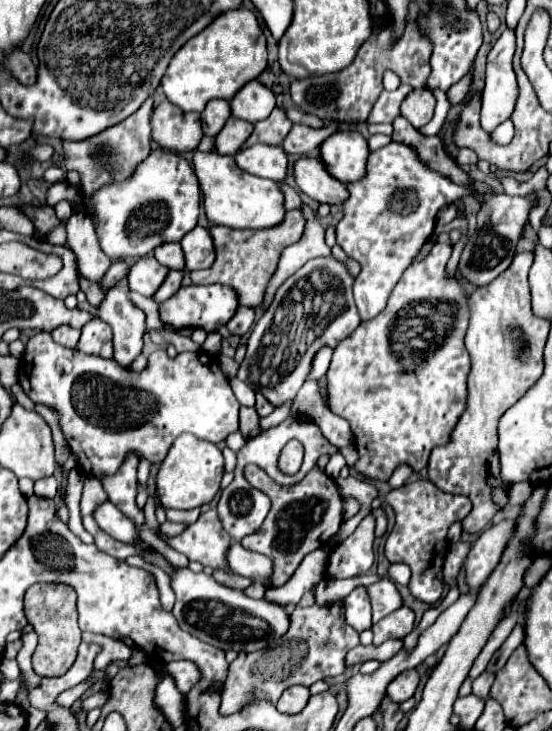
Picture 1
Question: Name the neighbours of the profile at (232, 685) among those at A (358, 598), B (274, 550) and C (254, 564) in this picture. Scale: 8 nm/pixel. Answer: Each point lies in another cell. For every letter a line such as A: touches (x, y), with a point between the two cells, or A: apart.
A: touches (347, 621)
B: apart
C: apart

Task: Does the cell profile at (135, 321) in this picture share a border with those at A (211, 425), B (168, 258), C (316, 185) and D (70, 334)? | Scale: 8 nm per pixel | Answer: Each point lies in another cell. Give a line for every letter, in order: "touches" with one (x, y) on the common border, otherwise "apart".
A: touches (119, 364)
B: apart
C: apart
D: apart

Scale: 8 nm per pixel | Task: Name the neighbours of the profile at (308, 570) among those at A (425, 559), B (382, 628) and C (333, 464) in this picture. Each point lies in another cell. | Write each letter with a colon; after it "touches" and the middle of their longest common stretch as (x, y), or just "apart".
A: apart
B: apart
C: apart

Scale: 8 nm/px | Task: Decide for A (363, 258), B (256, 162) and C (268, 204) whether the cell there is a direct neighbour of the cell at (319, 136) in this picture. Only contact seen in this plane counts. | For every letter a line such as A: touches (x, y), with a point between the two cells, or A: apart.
A: apart
B: touches (283, 149)
C: apart

